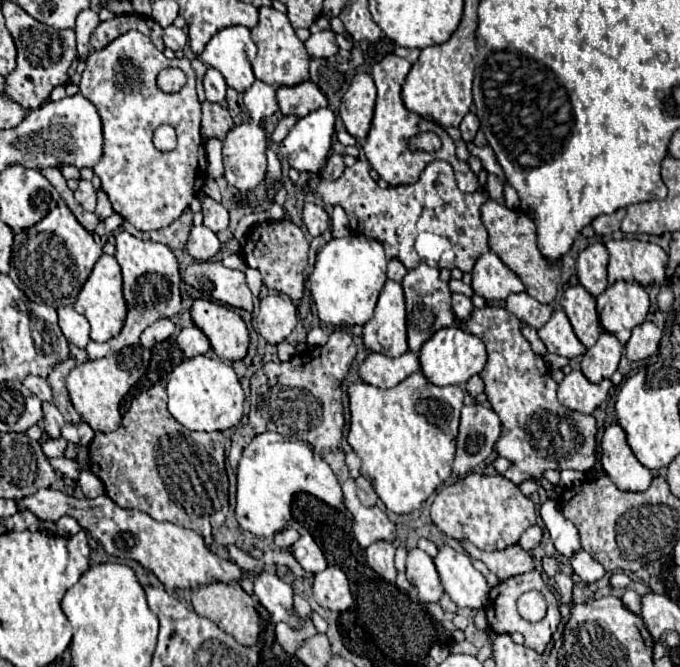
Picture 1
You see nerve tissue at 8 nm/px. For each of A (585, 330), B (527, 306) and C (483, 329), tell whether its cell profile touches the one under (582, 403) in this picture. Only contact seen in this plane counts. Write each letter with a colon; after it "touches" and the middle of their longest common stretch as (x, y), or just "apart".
A: apart
B: apart
C: touches (566, 406)

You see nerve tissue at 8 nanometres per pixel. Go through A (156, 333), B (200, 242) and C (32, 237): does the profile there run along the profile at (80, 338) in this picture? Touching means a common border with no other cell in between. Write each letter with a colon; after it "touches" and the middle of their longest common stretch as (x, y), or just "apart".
A: apart
B: apart
C: touches (65, 305)

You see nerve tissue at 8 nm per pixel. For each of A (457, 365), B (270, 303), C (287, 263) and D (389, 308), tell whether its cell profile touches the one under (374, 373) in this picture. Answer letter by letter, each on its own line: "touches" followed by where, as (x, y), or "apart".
A: touches (418, 362)
B: apart
C: apart
D: touches (387, 355)

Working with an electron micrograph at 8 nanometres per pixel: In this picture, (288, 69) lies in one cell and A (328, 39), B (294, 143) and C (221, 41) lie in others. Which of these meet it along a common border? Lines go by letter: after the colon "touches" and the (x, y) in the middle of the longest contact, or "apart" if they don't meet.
A: touches (306, 49)
B: apart
C: touches (254, 56)

